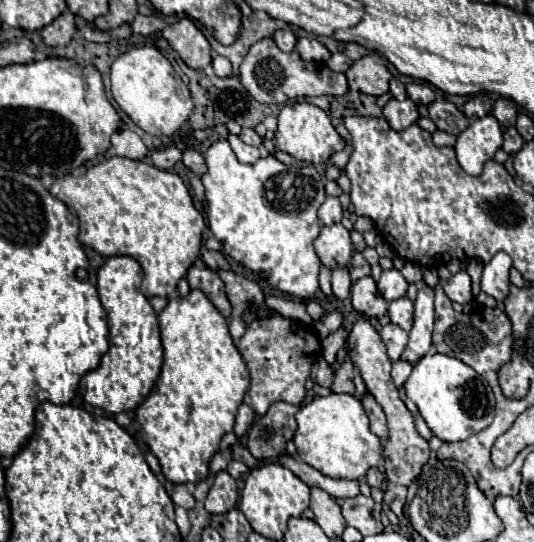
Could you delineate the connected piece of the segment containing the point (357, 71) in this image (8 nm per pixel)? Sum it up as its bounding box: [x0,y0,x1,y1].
[346,53,392,97]

